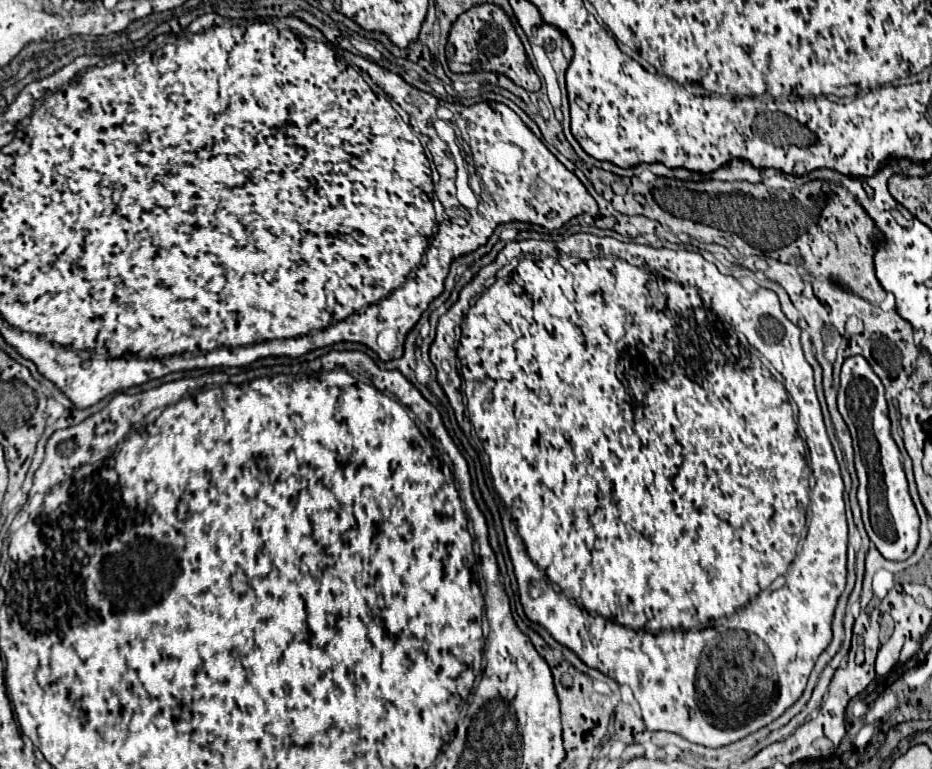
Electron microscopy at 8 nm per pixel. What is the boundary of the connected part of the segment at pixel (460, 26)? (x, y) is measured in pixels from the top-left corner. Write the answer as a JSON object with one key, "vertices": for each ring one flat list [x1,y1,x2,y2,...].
{"vertices":[[481,4,473,6,471,10,463,12,451,28,447,40,447,62,449,70,455,74,469,74,469,72,497,72,513,80,517,86,525,88,527,92,537,92,541,88,539,76,531,68,523,44,515,34,515,28,507,14,495,4]]}

